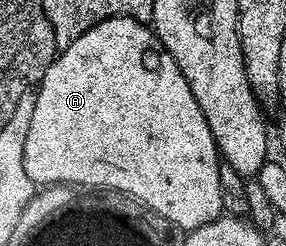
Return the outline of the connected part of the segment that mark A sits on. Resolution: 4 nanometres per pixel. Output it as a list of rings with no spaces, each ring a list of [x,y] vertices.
[[[115,16],[94,25],[82,38],[65,47],[52,65],[46,70],[38,87],[35,89],[34,118],[30,118],[30,130],[26,130],[24,143],[24,165],[26,174],[30,174],[33,185],[51,186],[53,184],[75,184],[88,190],[105,190],[113,188],[116,192],[125,192],[136,200],[141,200],[149,209],[149,213],[158,215],[178,228],[191,230],[214,222],[224,212],[222,206],[222,190],[220,189],[220,166],[222,157],[216,151],[216,143],[210,134],[210,126],[194,98],[190,94],[190,86],[186,78],[182,78],[182,70],[178,70],[178,62],[170,58],[166,46],[156,36],[155,31],[145,21]]]

